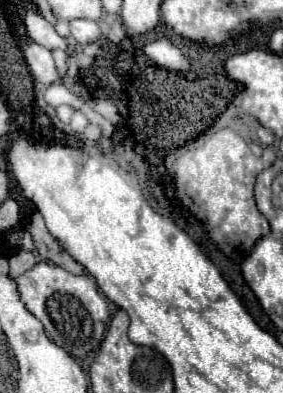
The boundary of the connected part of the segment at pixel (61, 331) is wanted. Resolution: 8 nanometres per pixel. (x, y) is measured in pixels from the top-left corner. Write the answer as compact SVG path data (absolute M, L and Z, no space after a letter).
M40 261L16 281L20 299L28 311L42 321L50 339L66 353L74 357L86 357L90 351L100 347L110 319L110 307L106 297L98 291L98 285L88 275L72 275L54 263Z

